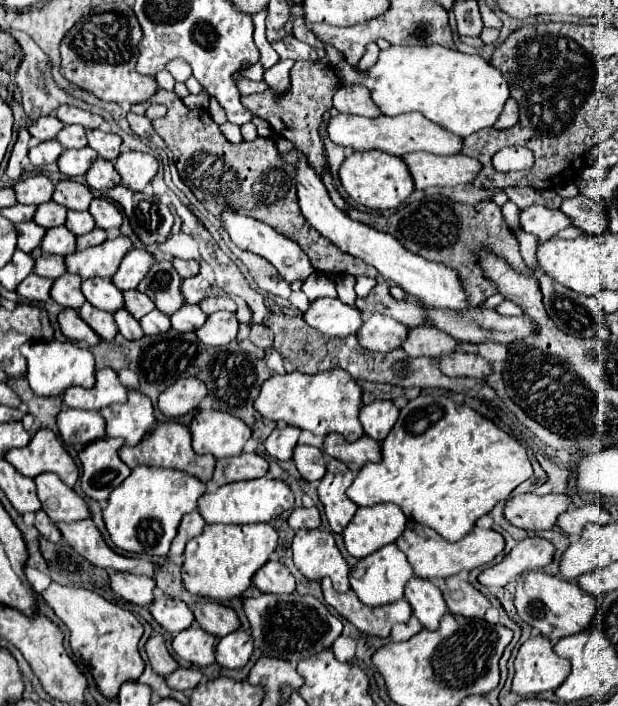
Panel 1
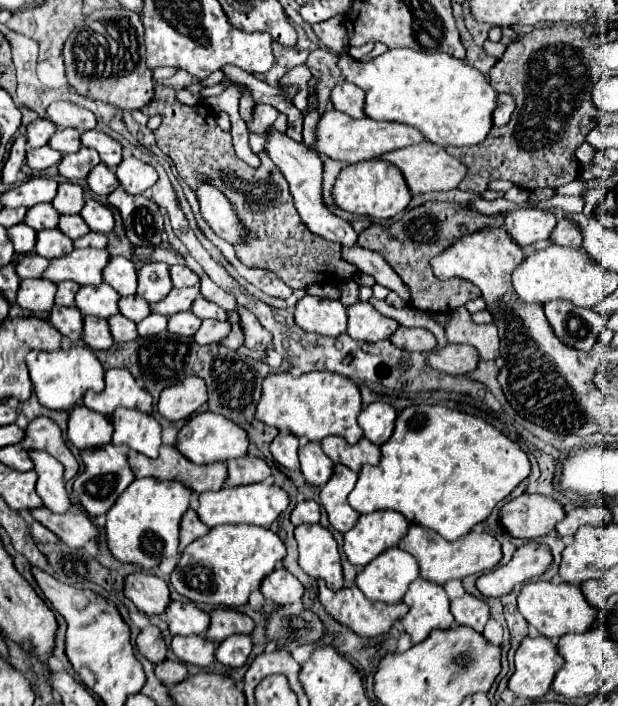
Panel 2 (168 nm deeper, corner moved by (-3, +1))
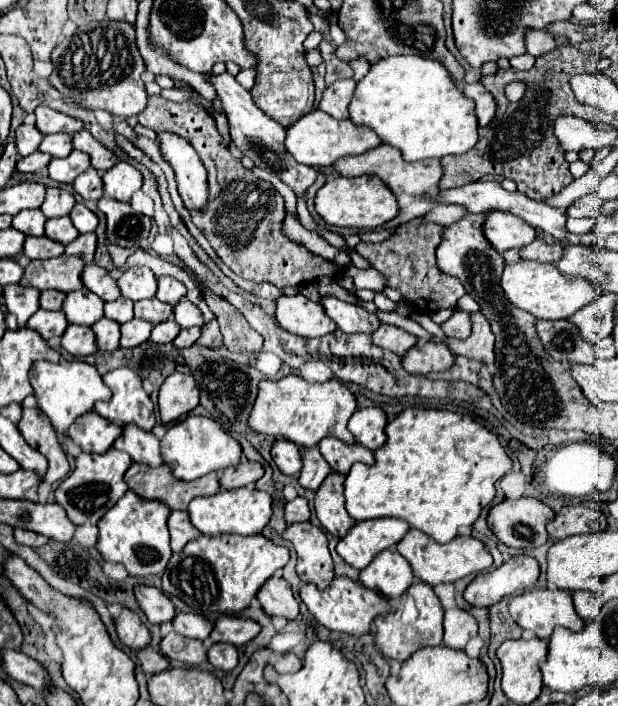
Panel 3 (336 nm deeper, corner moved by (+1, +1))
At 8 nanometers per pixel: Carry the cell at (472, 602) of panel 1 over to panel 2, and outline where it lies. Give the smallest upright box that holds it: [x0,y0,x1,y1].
[452,594,490,632]

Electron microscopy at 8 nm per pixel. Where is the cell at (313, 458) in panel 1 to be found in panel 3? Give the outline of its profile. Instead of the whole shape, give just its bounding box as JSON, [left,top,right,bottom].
[300,448,330,490]

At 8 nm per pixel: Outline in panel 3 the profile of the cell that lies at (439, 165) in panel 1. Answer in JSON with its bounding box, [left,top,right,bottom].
[334,144,440,196]

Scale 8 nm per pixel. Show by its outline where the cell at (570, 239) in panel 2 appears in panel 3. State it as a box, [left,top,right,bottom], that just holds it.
[520,240,564,262]

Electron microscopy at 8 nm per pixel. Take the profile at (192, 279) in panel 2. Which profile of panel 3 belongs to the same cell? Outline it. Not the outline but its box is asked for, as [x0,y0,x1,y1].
[156,276,186,304]

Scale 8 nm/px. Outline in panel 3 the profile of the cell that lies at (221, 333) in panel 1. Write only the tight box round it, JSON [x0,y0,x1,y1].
[174,328,200,348]

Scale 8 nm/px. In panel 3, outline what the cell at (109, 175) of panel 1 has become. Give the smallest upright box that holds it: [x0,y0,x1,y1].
[72,168,104,200]

